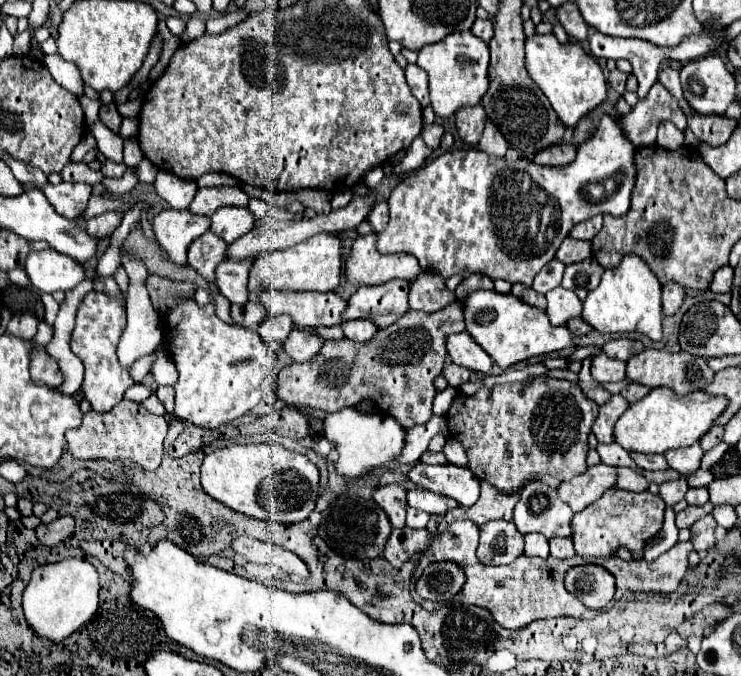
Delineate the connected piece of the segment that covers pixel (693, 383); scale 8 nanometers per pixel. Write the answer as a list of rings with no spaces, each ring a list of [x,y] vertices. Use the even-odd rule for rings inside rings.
[[[644,349],[642,353],[630,357],[628,379],[634,381],[634,383],[640,383],[640,385],[646,385],[646,387],[668,385],[678,395],[682,395],[682,393],[688,393],[688,391],[702,389],[706,383],[710,383],[714,379],[714,371],[708,367],[704,357],[694,357],[686,351],[668,353],[668,351],[660,351],[660,349]]]

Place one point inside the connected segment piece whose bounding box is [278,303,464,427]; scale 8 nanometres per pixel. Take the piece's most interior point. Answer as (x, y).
(396, 369)

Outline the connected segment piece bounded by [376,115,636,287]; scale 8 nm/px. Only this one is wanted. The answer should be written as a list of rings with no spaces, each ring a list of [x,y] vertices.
[[[604,115],[602,121],[600,121],[600,127],[598,131],[588,139],[584,141],[580,147],[578,147],[578,155],[576,159],[570,163],[570,165],[564,165],[564,167],[546,167],[546,165],[536,165],[528,159],[516,159],[516,161],[506,161],[506,159],[498,159],[498,157],[490,157],[486,155],[484,151],[480,149],[448,149],[444,151],[442,155],[438,155],[436,159],[432,159],[428,165],[424,165],[422,169],[406,175],[398,187],[392,191],[392,195],[388,197],[388,207],[390,207],[390,221],[388,225],[384,227],[384,231],[378,233],[378,243],[376,243],[376,249],[378,253],[410,253],[418,259],[420,267],[426,271],[432,269],[436,273],[440,273],[444,279],[452,277],[454,273],[456,275],[462,275],[462,277],[468,277],[472,273],[484,273],[492,279],[504,279],[504,281],[510,281],[510,283],[522,283],[522,285],[532,285],[536,273],[554,259],[556,251],[558,251],[558,245],[562,243],[562,239],[570,233],[570,229],[580,223],[580,221],[586,221],[598,213],[610,213],[614,217],[620,217],[628,211],[630,207],[630,195],[632,195],[632,187],[634,187],[634,151],[636,147],[626,139],[626,135],[622,133],[622,129],[618,127],[618,119],[616,117],[610,117],[610,115]]]

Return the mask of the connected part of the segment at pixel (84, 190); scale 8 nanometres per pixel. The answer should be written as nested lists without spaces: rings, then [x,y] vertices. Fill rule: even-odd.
[[[62,181],[58,185],[52,185],[52,183],[46,183],[42,189],[40,189],[50,205],[62,215],[62,217],[70,217],[70,219],[76,219],[82,209],[86,209],[86,201],[92,193],[92,185],[88,183],[74,183],[74,181]]]

